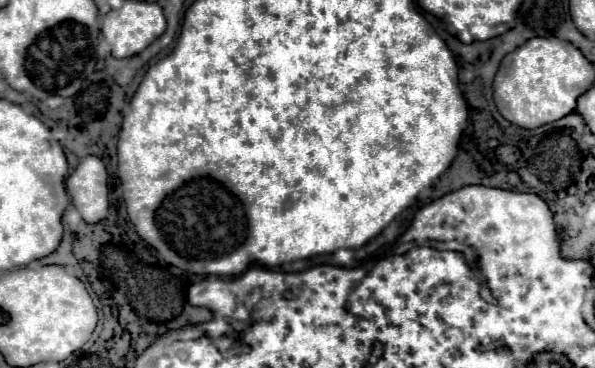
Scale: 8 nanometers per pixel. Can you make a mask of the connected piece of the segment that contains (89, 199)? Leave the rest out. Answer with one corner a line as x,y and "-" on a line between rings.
98,157
82,159
76,171
66,179
66,189
86,223
106,219
110,207
108,171

